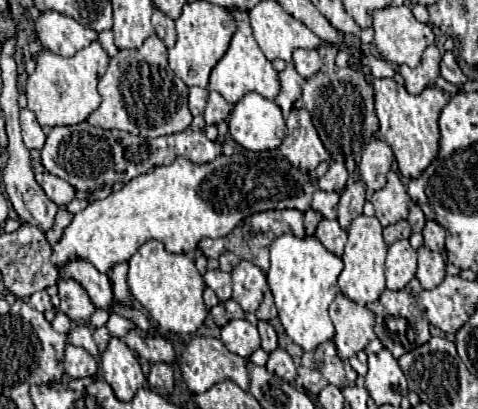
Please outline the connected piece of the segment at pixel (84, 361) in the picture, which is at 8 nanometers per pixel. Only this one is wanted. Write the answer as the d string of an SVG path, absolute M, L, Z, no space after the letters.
M68 344L64 350L64 368L70 378L88 378L98 372L98 360L84 348Z

